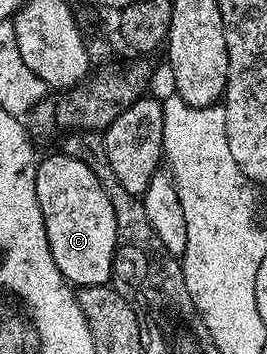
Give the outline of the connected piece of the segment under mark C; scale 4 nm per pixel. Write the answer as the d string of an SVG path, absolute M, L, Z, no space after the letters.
M54 151L50 157L42 156L37 163L35 195L39 195L39 211L43 211L43 227L47 227L47 243L51 247L55 267L59 267L66 281L74 287L110 284L113 256L117 250L115 211L111 207L107 191L103 191L91 167L87 167L87 163L79 163L79 159L71 159L71 155L60 151Z

